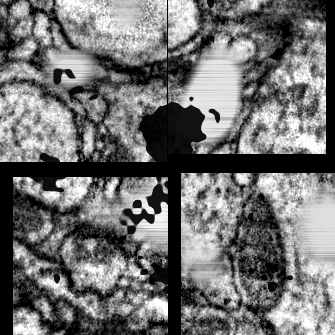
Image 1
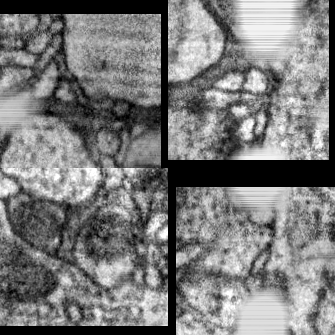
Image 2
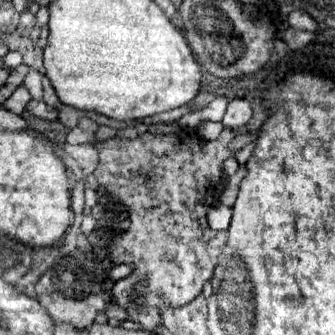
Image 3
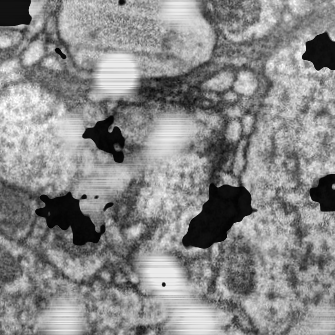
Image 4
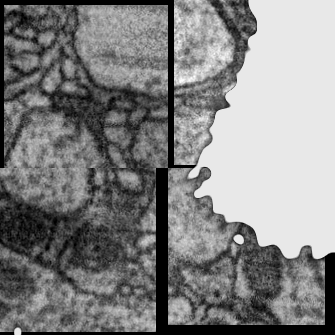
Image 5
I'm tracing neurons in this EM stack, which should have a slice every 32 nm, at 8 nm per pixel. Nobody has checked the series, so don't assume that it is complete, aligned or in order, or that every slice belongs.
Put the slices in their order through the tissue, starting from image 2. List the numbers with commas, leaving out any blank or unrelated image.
2, 4, 5, 3, 1

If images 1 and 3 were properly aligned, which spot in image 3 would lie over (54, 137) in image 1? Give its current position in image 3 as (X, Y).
(43, 190)

